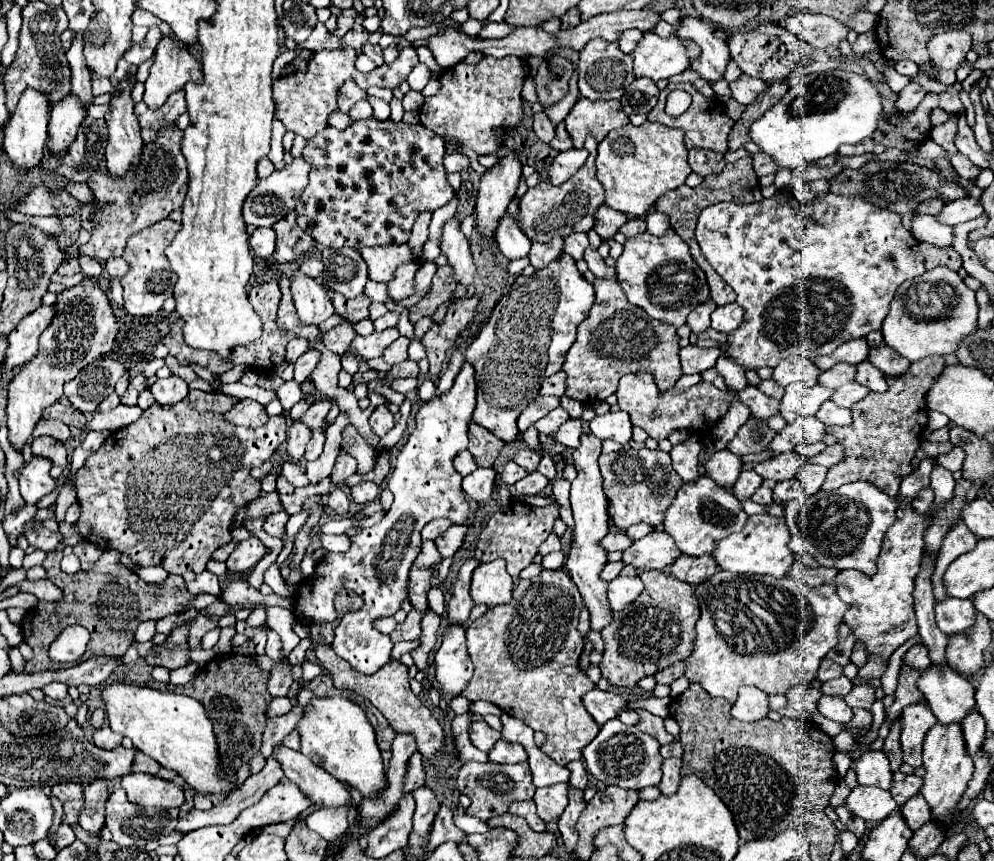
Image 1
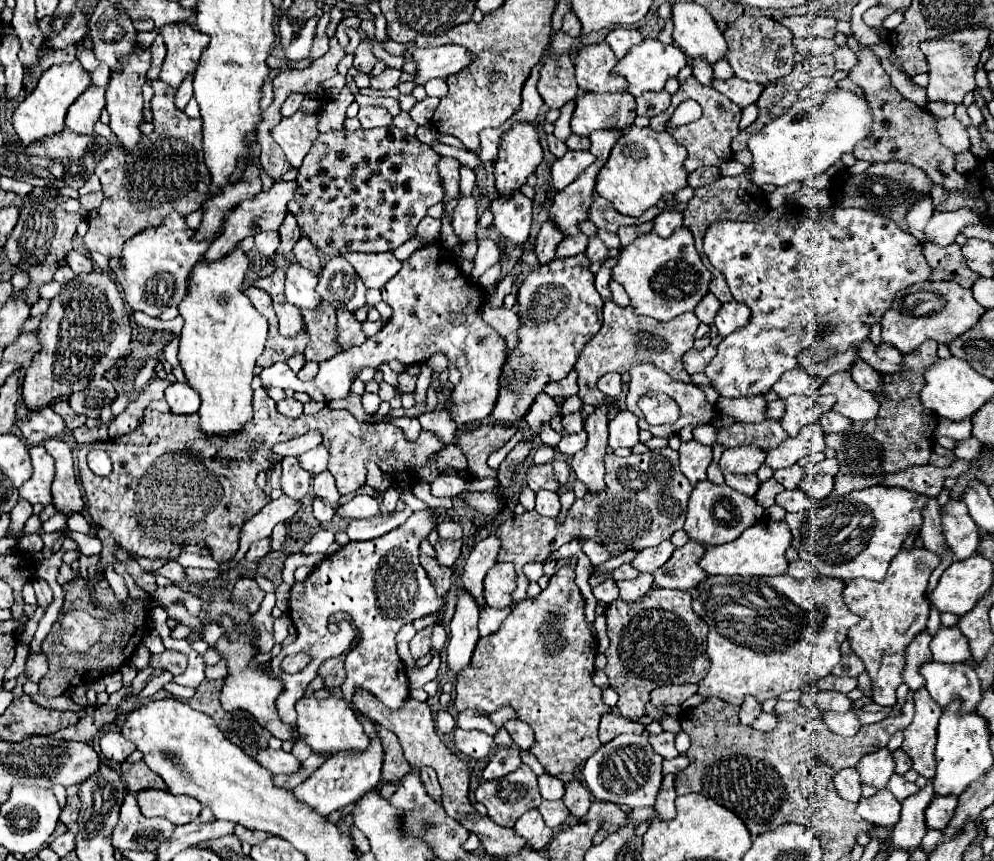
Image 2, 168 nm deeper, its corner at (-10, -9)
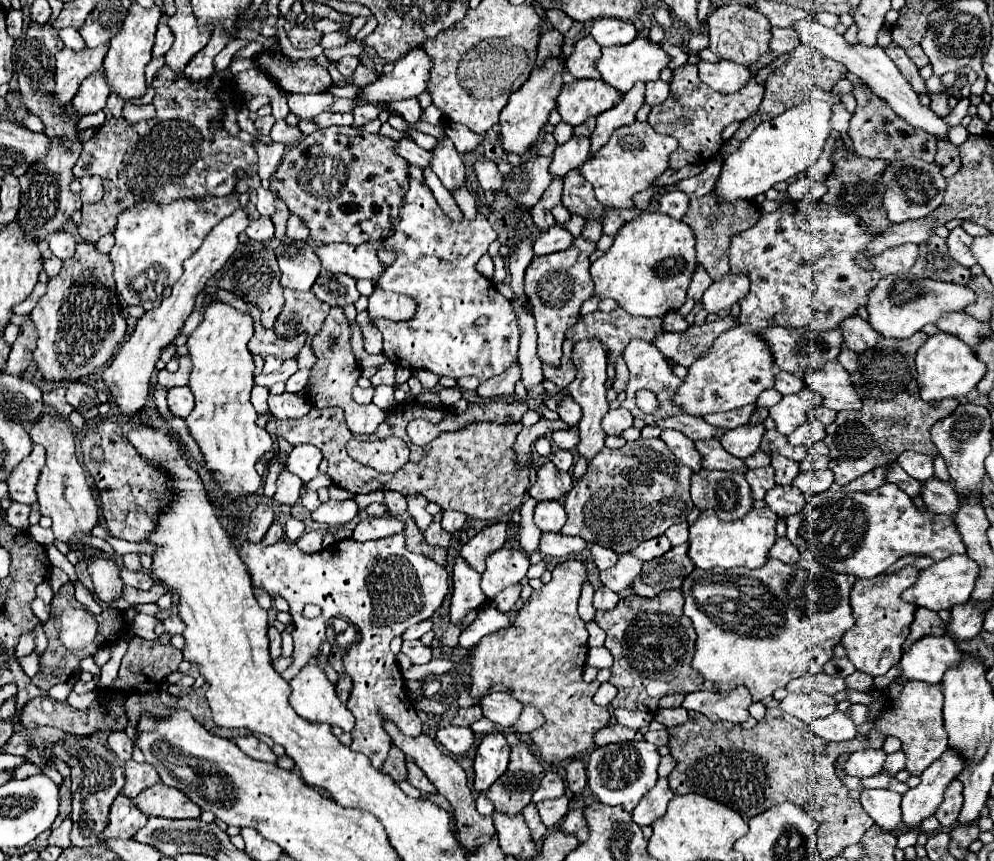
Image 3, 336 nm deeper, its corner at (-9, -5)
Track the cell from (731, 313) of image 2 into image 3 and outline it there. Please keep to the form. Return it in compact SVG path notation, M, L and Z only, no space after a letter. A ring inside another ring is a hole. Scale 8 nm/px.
M727 273L723 275L723 279L713 281L709 285L709 289L703 293L703 307L707 309L707 313L717 313L719 309L725 307L733 307L735 303L739 303L749 289L749 277L743 273Z

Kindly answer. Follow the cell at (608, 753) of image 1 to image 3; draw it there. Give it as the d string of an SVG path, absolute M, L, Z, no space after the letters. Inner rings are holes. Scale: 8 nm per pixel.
M631 741L631 743L615 743L597 747L587 765L589 787L597 795L597 799L605 805L619 805L627 811L633 811L635 805L645 797L645 793L657 783L657 765L659 765L657 747L647 741Z

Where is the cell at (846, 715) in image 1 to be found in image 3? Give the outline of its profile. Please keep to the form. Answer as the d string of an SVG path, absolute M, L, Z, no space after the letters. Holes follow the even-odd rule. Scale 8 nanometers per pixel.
M835 711L827 717L813 721L813 733L825 741L841 743L841 741L849 741L855 737L855 725L847 717L847 713Z

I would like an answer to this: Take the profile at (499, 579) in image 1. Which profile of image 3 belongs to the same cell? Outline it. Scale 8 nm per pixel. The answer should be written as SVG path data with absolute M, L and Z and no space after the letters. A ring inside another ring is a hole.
M515 547L497 549L487 557L487 569L481 577L483 593L491 599L497 593L501 593L505 587L519 583L525 577L529 565L531 563L523 549Z

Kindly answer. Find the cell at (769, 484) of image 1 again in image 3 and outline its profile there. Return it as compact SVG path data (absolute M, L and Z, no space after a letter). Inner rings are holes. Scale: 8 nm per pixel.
M771 465L759 467L759 469L749 469L745 473L745 479L751 485L751 497L753 499L763 499L765 491L775 487L775 479L773 477L775 477L775 473L773 473Z

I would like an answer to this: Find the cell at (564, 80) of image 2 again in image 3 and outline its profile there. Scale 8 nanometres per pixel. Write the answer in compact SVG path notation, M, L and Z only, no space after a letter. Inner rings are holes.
M557 29L545 31L545 33L539 37L539 45L537 45L539 57L537 57L537 63L543 63L543 59L561 53L561 45L563 45L563 35L561 35Z

